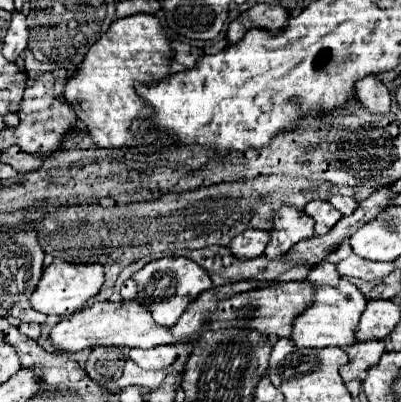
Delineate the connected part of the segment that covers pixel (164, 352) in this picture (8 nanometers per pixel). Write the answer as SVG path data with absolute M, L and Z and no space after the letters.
M161 345L151 349L131 349L129 359L135 361L141 369L165 369L169 367L177 357L177 349L173 345Z

